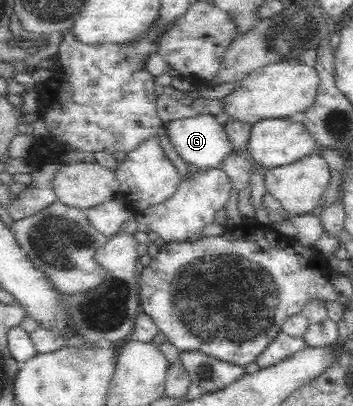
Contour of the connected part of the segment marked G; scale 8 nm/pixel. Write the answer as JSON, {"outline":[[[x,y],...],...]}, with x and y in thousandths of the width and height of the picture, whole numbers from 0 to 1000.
{"outline":[[[567,281],[484,296],[465,313],[501,379],[524,399],[547,404],[564,416],[623,411],[629,394],[663,372],[646,330],[637,325],[635,303],[606,281]]]}

